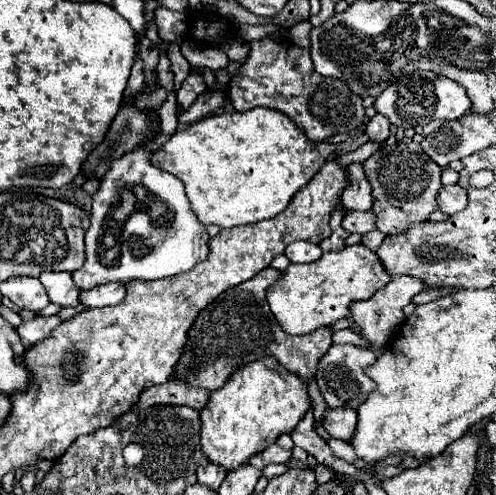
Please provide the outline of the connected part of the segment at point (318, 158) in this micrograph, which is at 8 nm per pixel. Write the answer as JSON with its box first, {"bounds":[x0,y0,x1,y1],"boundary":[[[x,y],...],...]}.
{"bounds":[151,107,369,229],"boundary":[[[257,107],[243,113],[223,113],[205,117],[187,129],[181,129],[173,133],[165,145],[151,155],[151,163],[171,175],[175,175],[183,185],[187,199],[191,203],[191,211],[197,215],[199,223],[203,225],[217,225],[221,229],[231,229],[239,225],[251,225],[263,219],[271,219],[285,211],[293,195],[309,183],[309,179],[323,167],[323,163],[331,155],[343,155],[349,151],[355,151],[363,143],[367,143],[369,137],[365,133],[355,135],[339,145],[329,143],[313,143],[289,123],[287,115],[281,115],[279,111]]]}

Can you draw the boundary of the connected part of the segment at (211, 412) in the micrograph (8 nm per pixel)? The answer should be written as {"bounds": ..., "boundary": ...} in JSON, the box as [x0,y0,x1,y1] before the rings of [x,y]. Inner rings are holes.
{"bounds":[201,359,309,471],"boundary":[[[275,359],[253,361],[237,369],[229,377],[229,381],[209,397],[209,403],[201,411],[201,449],[205,451],[211,463],[223,467],[225,471],[235,471],[241,465],[247,465],[247,461],[253,455],[265,451],[271,443],[275,443],[279,435],[291,433],[303,419],[307,409],[309,409],[309,393],[305,391],[305,383],[301,383],[301,379],[289,377],[289,371],[277,367]]]}

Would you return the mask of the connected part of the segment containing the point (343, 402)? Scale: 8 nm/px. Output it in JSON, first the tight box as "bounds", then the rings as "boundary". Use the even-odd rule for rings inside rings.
{"bounds":[315,345,377,409],"boundary":[[[331,345],[329,351],[321,357],[321,361],[317,365],[317,375],[315,375],[317,387],[319,387],[327,407],[331,407],[331,409],[351,407],[351,409],[355,409],[357,405],[361,405],[365,401],[365,395],[369,395],[369,391],[373,391],[373,381],[367,379],[363,369],[373,365],[375,359],[377,359],[377,355],[365,347]]]}

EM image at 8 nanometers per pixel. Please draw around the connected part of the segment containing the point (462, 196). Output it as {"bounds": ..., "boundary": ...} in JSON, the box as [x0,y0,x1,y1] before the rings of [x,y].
{"bounds":[437,185,467,215],"boundary":[[[447,185],[437,193],[439,211],[445,215],[455,215],[457,211],[467,207],[467,191],[459,185]]]}

